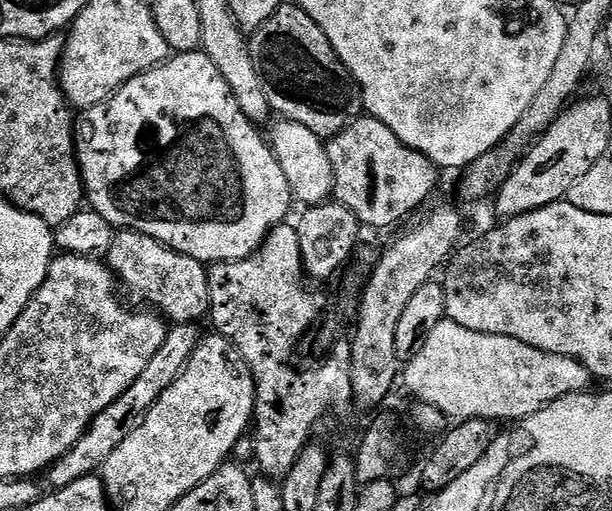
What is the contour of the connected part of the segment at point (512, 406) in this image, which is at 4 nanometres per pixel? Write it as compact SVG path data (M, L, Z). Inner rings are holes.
M447 317L430 333L425 348L412 362L405 364L402 373L402 383L405 383L417 402L438 408L452 421L465 419L519 421L546 409L546 405L562 397L587 392L588 382L593 382L593 379L594 377L577 359L534 349L522 341L514 341L514 337L474 333L474 329L462 329L462 325Z

